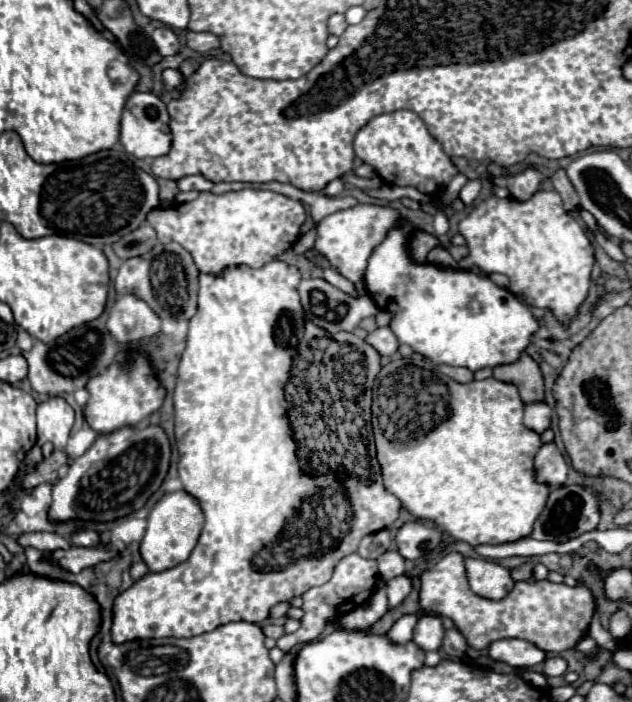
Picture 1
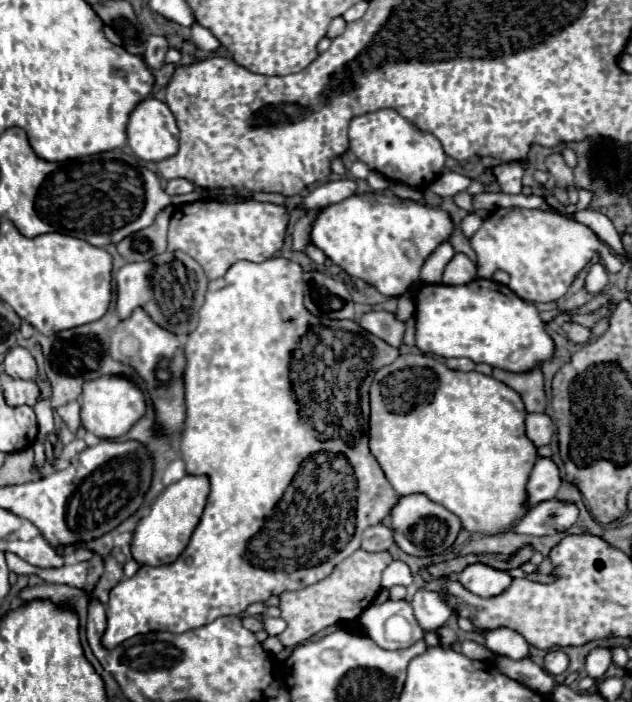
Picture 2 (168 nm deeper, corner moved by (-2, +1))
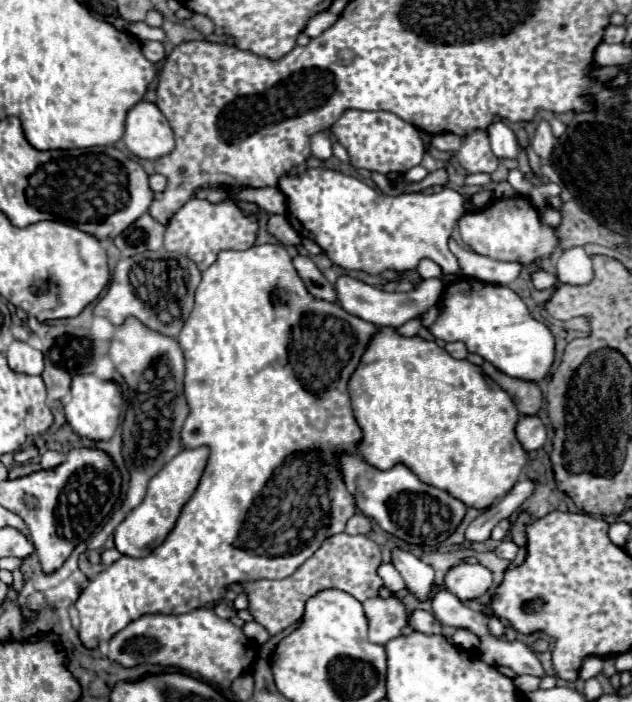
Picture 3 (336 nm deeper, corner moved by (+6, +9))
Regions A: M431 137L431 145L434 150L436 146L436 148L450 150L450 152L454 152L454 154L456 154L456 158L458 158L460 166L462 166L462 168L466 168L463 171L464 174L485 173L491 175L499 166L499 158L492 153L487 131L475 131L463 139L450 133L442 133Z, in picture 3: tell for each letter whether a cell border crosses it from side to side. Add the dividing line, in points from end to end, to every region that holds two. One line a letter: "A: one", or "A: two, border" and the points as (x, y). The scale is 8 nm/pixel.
A: one

